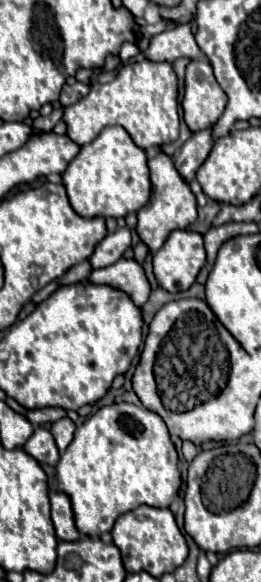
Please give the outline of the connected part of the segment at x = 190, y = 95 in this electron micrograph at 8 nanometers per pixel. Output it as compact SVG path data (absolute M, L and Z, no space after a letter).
M190 61L186 67L186 91L182 99L184 121L192 133L212 127L224 113L226 97L216 85L208 61Z

